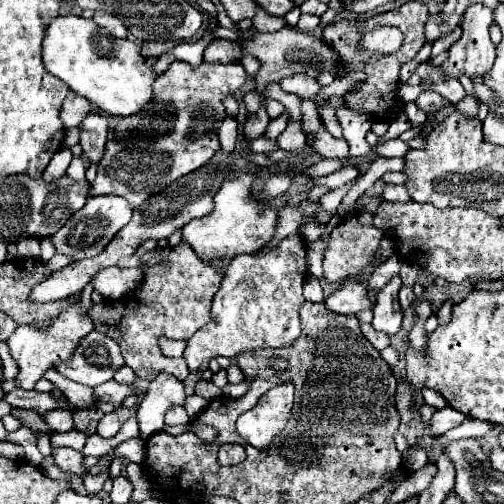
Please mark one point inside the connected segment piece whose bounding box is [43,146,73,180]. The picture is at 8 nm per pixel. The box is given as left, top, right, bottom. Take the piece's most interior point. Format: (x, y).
(59, 162)

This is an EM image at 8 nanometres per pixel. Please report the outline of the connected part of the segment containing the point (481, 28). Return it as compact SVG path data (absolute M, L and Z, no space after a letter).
M471 4L461 20L463 36L449 48L449 60L443 62L447 76L459 74L483 76L495 62L495 46L489 38L493 10L483 4Z

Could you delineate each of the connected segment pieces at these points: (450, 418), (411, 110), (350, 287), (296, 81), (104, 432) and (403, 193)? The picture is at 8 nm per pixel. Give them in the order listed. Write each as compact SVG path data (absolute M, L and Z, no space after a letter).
M445 406L443 410L437 410L437 412L433 414L433 424L431 424L433 436L445 434L447 430L457 428L457 426L463 422L463 418L465 418L465 416L463 416L461 412L457 412L457 410L449 408L449 406Z
M414 102L405 104L405 114L410 119L413 127L421 127L424 122L422 119L424 119L423 117L426 117L426 115L416 106Z
M355 280L345 282L341 290L325 298L325 304L331 312L337 312L337 314L357 314L359 310L367 310L371 306L365 286Z
M293 74L285 80L279 80L279 86L285 92L297 94L299 98L317 98L317 92L321 90L321 86L309 74Z
M114 412L105 414L99 421L96 433L103 438L111 438L120 430L121 424Z
M387 184L385 190L383 190L383 200L407 204L407 202L411 202L411 196L407 196L407 188L405 186L391 186L391 184Z

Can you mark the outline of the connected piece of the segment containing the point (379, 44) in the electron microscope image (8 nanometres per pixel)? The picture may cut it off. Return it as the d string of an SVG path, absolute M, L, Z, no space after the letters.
M383 26L383 28L375 28L373 32L367 32L361 38L359 50L367 54L377 54L377 56L389 56L403 46L403 40L405 36L399 28Z

